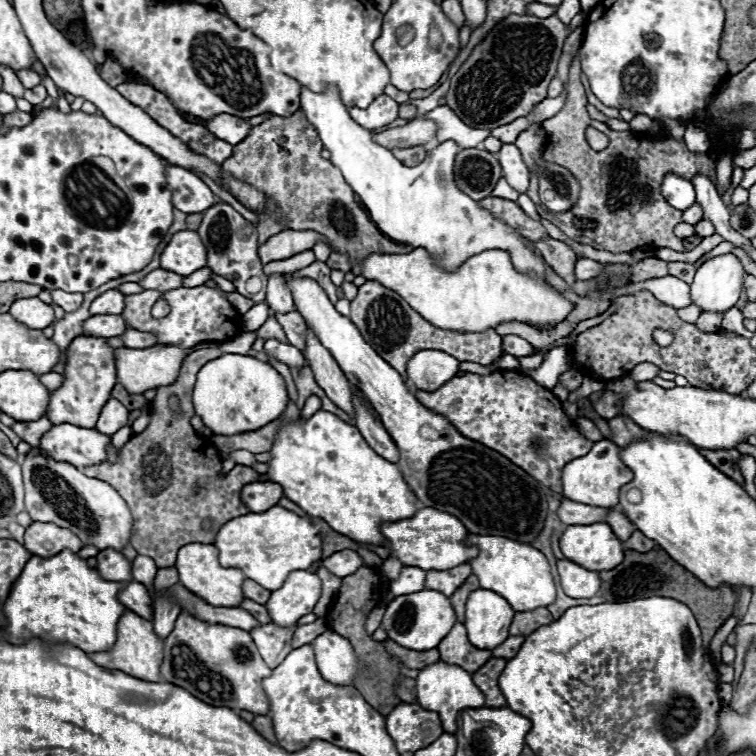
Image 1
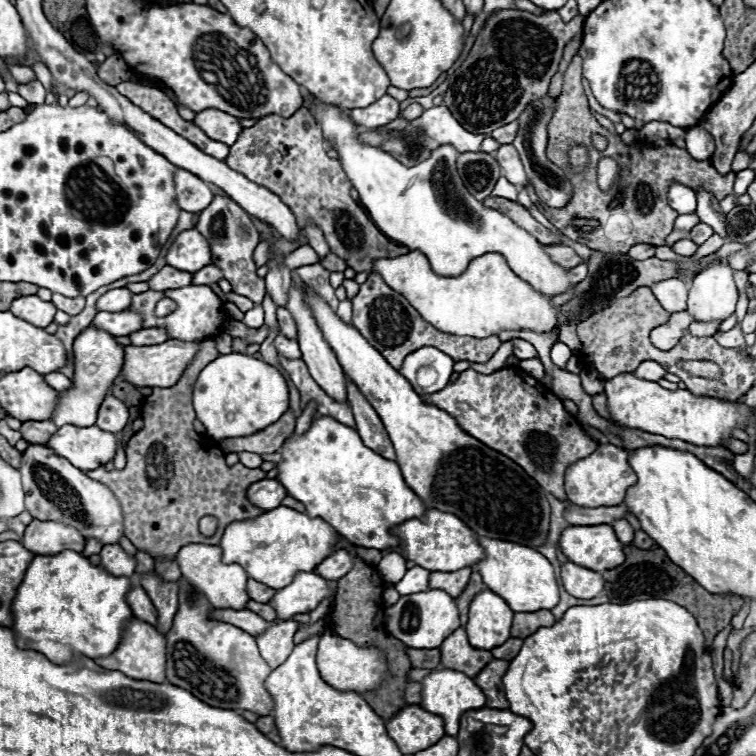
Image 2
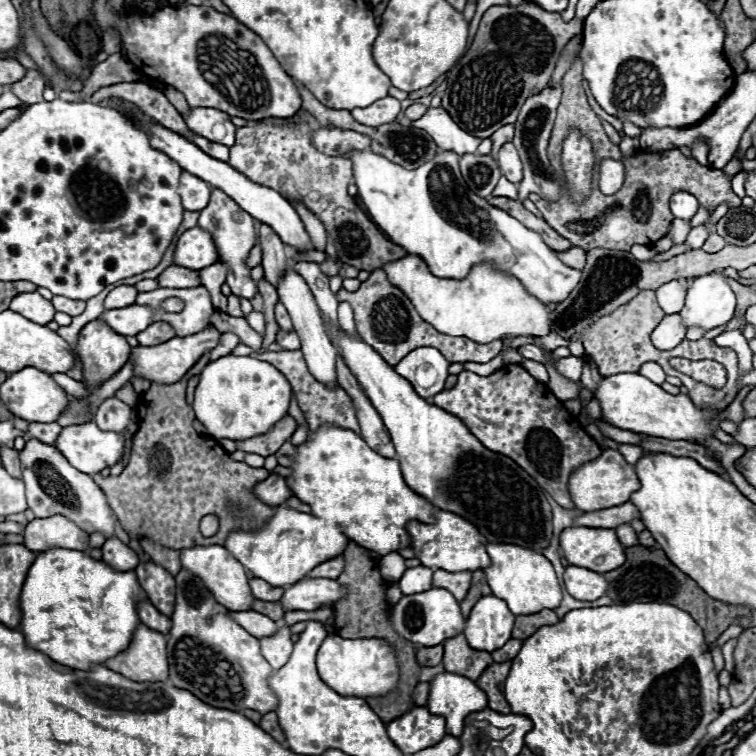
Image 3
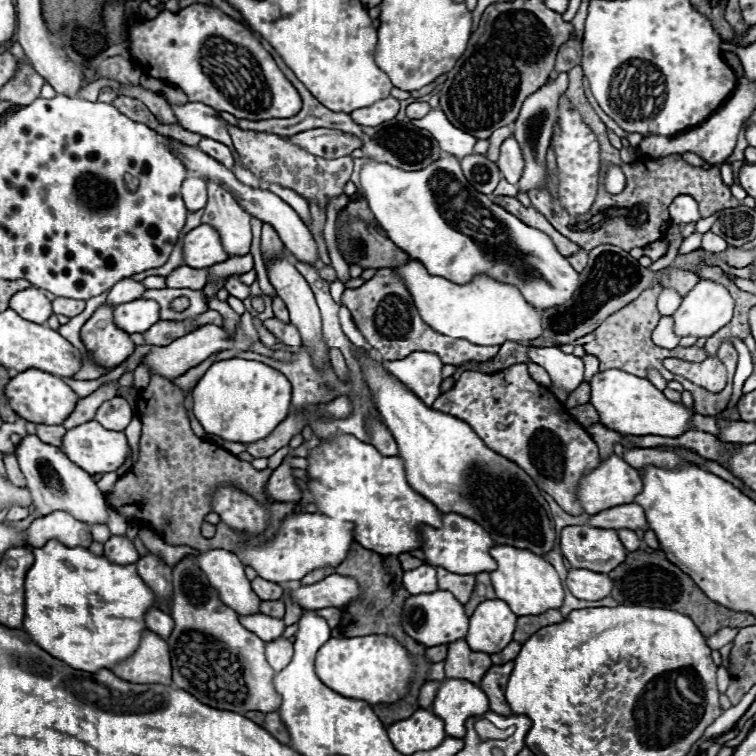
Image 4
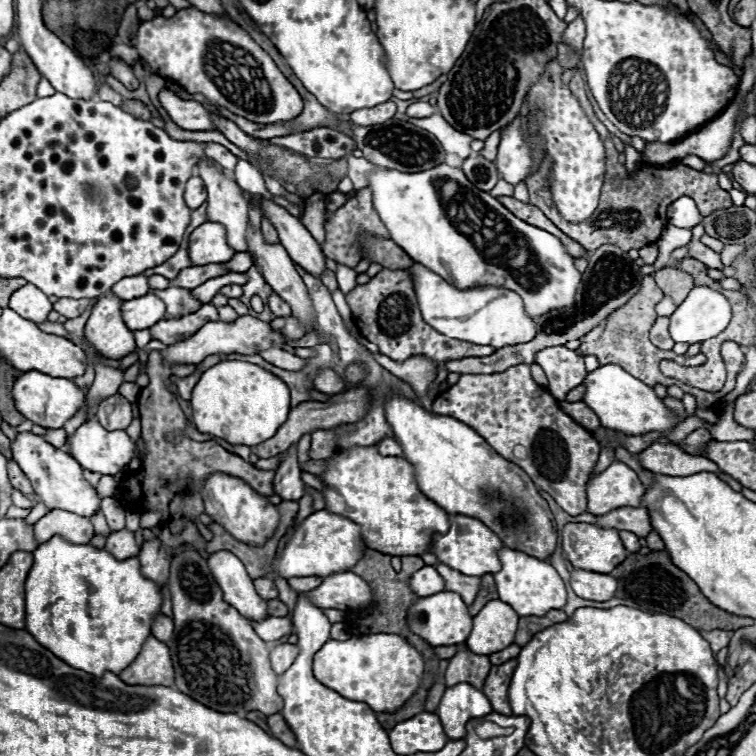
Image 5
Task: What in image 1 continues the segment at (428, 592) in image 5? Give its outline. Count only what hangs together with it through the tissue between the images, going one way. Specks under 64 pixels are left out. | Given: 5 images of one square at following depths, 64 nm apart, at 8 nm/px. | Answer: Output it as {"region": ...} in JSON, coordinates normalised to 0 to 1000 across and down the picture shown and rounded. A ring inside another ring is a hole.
{"region":[[[534,749],[529,765],[516,770],[516,783],[521,788],[534,788],[534,783],[556,783],[561,780],[563,770],[563,754],[550,751],[550,749]]]}

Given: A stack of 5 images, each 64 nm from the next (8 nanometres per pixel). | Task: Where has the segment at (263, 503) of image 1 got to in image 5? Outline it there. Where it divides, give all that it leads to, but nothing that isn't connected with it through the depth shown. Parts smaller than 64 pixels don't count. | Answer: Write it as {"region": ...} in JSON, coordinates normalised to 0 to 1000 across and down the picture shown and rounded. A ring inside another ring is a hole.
{"region":[[[386,590],[381,601],[381,608],[376,608],[376,614],[365,622],[362,646],[373,661],[397,661],[405,653],[405,640],[399,638],[399,622],[394,619],[392,590]]]}

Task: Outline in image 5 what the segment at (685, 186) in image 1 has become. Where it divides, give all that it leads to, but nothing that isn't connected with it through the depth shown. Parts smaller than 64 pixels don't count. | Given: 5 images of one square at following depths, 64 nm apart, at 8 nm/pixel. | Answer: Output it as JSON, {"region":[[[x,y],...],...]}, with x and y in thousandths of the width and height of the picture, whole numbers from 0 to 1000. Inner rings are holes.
{"region":[[[902,259],[884,272],[884,296],[897,302],[918,302],[926,296],[926,280],[915,262]]]}

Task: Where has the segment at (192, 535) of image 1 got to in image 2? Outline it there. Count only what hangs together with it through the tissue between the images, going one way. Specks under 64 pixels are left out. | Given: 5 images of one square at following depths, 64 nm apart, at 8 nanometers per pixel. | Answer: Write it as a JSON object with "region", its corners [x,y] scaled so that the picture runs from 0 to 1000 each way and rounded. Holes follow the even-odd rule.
{"region":[[[270,452],[235,508],[225,513],[201,513],[201,521],[193,524],[185,537],[190,566],[183,569],[169,585],[164,622],[143,624],[132,616],[114,624],[119,632],[148,648],[164,680],[164,706],[180,725],[196,730],[198,735],[230,738],[230,733],[246,720],[286,722],[302,693],[315,688],[336,688],[352,680],[352,675],[339,672],[325,659],[328,643],[339,635],[349,635],[352,624],[344,619],[325,619],[317,611],[302,616],[299,601],[294,595],[280,595],[283,585],[270,574],[262,574],[254,563],[259,548],[254,540],[251,508],[286,471],[286,452]],[[267,683],[288,685],[288,701],[278,712],[270,712],[262,704],[262,688]]]}

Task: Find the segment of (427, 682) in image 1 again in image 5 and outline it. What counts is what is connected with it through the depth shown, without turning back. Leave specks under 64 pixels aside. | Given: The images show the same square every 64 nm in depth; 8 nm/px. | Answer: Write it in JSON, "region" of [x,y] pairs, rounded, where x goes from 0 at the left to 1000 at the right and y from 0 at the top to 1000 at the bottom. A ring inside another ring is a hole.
{"region":[[[603,905],[590,910],[577,944],[585,952],[587,968],[598,979],[608,979],[616,974],[616,955],[624,950],[640,950],[651,942],[648,926],[640,915],[630,913],[622,905]]]}

